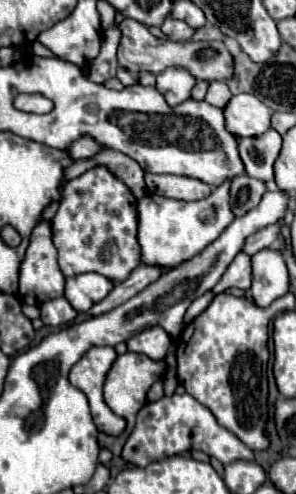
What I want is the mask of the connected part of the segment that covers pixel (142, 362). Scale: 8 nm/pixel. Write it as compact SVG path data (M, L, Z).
M126 351L124 355L118 355L118 359L114 361L112 369L108 371L108 379L104 383L104 399L106 399L108 407L116 415L120 415L120 417L126 419L128 425L126 425L124 435L118 437L118 439L114 439L110 435L98 435L98 445L100 447L112 451L116 457L122 453L122 447L124 447L126 439L130 437L132 429L134 429L136 413L146 405L146 393L148 393L148 389L152 387L154 381L158 381L164 375L164 371L166 371L166 361L164 359L162 361L154 361L154 359L146 357L146 355L138 355L138 353L132 353L132 351Z

